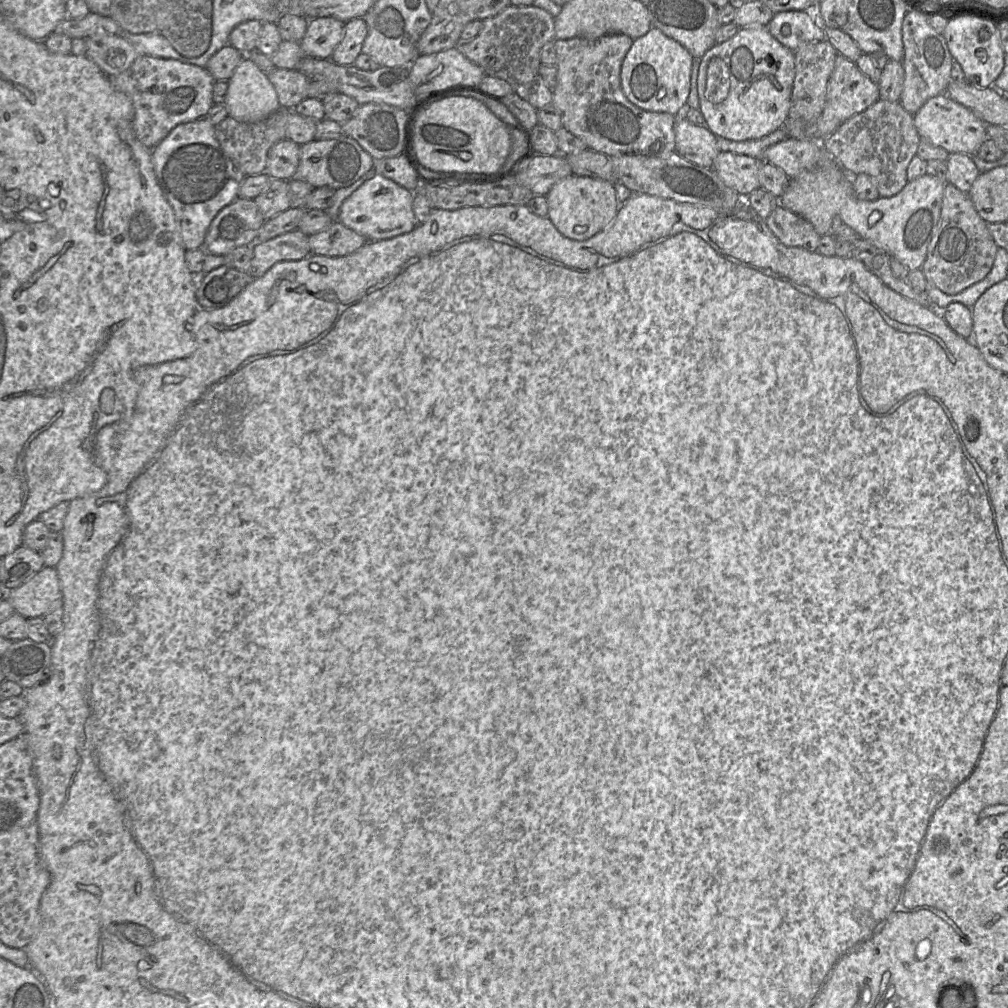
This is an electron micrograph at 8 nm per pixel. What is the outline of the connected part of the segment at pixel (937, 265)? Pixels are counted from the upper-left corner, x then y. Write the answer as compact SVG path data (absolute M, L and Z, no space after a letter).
M948 182L945 185L941 219L921 268L927 281L947 294L956 294L980 281L991 271L999 245L989 223L976 210L969 192Z

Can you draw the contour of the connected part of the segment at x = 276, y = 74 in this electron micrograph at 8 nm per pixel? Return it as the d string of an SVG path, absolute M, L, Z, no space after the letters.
M275 67L268 76L276 89L281 107L294 109L308 97L311 78L299 69Z

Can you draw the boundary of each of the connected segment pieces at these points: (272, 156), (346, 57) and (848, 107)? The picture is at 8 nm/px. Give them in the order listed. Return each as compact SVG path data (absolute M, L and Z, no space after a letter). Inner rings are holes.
M288 138L278 141L268 152L266 173L271 178L290 181L298 168L300 148L298 143Z
M356 17L347 21L344 37L333 51L331 60L341 65L353 65L362 52L367 33L368 26L363 17Z
M838 54L828 82L826 101L821 115L815 121L809 122L801 119L787 119L783 128L788 137L821 142L831 136L850 117L865 111L878 100L878 84L864 75L855 62Z

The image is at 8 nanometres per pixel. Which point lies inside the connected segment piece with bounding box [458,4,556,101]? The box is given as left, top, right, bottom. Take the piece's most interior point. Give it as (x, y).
(509, 45)

